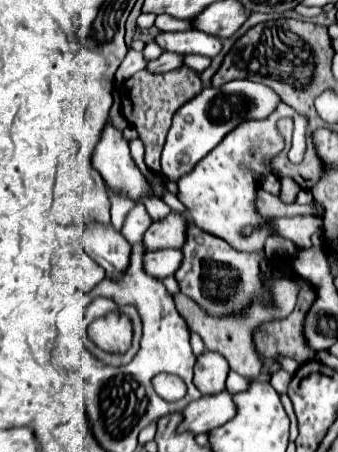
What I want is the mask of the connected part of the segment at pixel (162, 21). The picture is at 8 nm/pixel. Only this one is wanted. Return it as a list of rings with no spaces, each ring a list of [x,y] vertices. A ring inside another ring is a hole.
[[[156,16],[156,22],[154,26],[162,32],[170,30],[170,32],[176,32],[176,30],[190,30],[190,20],[176,20],[172,16]]]

